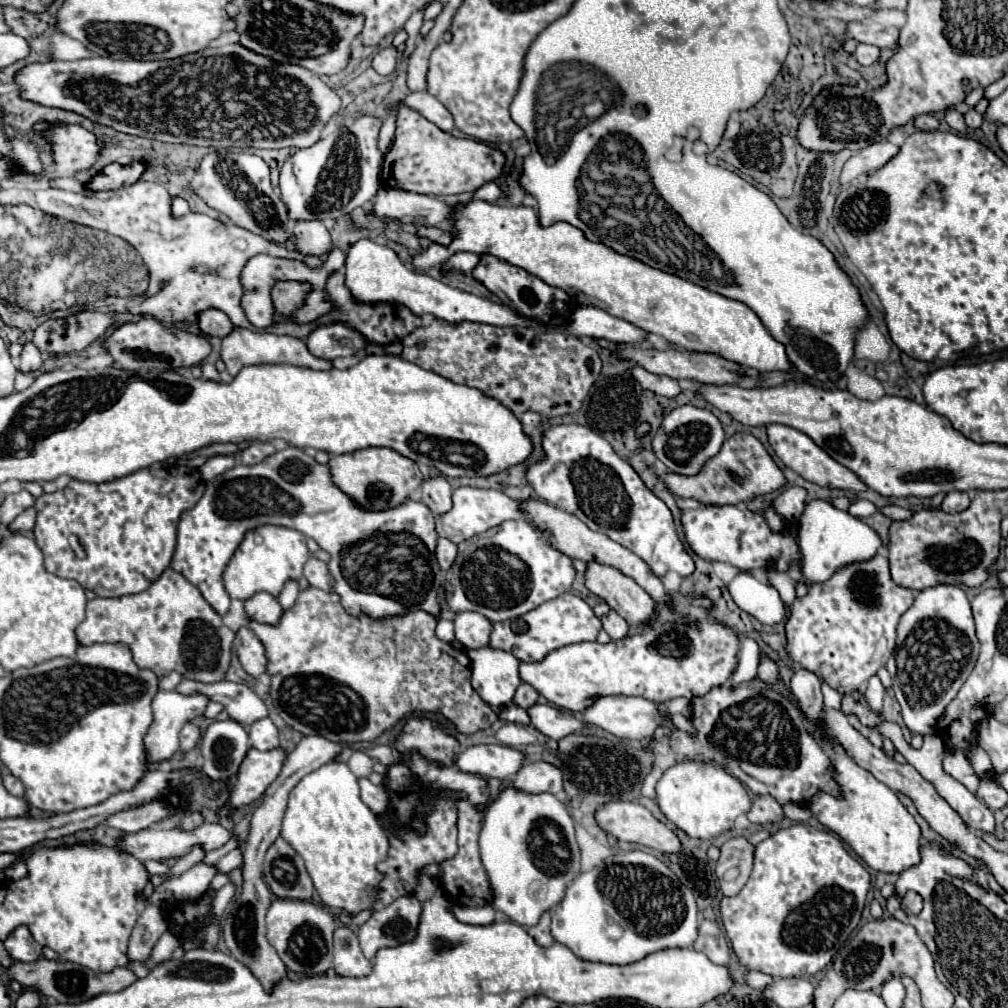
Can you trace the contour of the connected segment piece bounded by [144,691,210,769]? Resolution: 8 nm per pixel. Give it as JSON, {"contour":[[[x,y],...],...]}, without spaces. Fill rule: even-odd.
{"contour":[[[158,691],[154,701],[152,701],[152,709],[154,709],[154,723],[146,733],[146,751],[148,751],[148,761],[150,761],[150,769],[156,769],[164,759],[168,761],[176,749],[178,749],[178,733],[180,729],[200,717],[206,709],[206,705],[210,703],[210,699],[206,699],[206,695],[180,695],[176,691]]]}

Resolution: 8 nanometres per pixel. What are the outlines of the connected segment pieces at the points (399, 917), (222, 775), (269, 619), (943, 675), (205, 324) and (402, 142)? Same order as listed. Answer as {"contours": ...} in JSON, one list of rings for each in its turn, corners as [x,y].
{"contours":[[[[404,895],[384,909],[372,911],[370,919],[360,927],[358,939],[366,959],[374,959],[382,947],[398,947],[414,939],[422,903],[414,895]]],[[[234,719],[214,721],[202,735],[202,743],[200,743],[204,755],[202,771],[212,781],[232,779],[248,747],[250,747],[248,733],[238,721]]],[[[256,593],[248,601],[244,601],[244,609],[248,619],[254,619],[258,623],[276,625],[282,617],[282,607],[278,605],[278,599],[270,593]]],[[[938,585],[916,593],[914,605],[900,619],[898,641],[894,649],[894,669],[890,669],[892,689],[902,707],[906,727],[920,735],[934,733],[938,717],[944,713],[946,705],[956,697],[958,689],[966,683],[968,675],[976,665],[976,659],[978,659],[978,639],[974,633],[974,619],[966,593],[956,585]]],[[[216,309],[202,311],[202,315],[198,315],[198,327],[204,335],[214,335],[214,337],[226,337],[234,329],[232,321],[222,311]]],[[[400,107],[394,141],[384,155],[382,181],[394,189],[426,195],[472,193],[484,183],[498,179],[502,175],[504,163],[506,157],[500,149],[468,137],[454,137],[424,119],[418,111]]]]}

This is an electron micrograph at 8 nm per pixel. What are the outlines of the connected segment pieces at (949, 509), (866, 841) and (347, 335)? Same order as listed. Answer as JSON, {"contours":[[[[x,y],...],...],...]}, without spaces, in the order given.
{"contours":[[[[950,491],[950,493],[946,493],[940,509],[946,511],[946,513],[960,513],[960,511],[964,511],[968,505],[970,505],[968,493],[964,493],[964,491]]],[[[838,743],[832,745],[832,775],[840,787],[840,797],[818,791],[810,799],[810,811],[814,817],[840,835],[850,849],[874,871],[900,873],[920,861],[920,827],[914,817],[898,801],[896,793],[878,781],[870,771],[856,765],[856,761]]],[[[334,323],[312,331],[306,343],[312,355],[332,361],[336,357],[356,355],[366,345],[366,339],[358,331],[352,331],[342,323]]]]}

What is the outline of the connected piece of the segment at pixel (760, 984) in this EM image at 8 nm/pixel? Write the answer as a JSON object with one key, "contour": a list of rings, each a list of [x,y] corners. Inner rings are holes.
{"contour":[[[748,971],[748,973],[744,973],[744,981],[754,989],[764,989],[766,985],[772,983],[772,977],[764,975],[764,973],[758,973],[758,971]]]}

